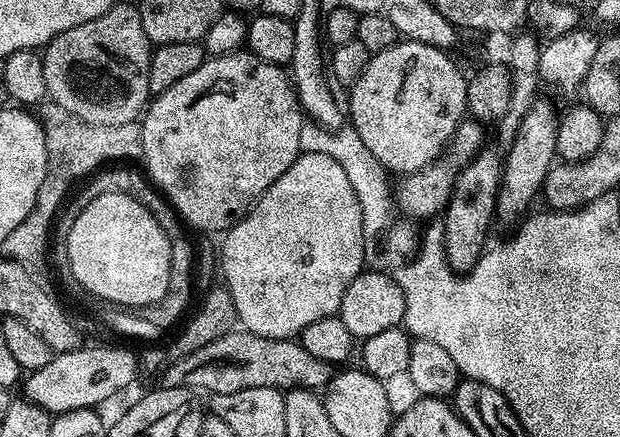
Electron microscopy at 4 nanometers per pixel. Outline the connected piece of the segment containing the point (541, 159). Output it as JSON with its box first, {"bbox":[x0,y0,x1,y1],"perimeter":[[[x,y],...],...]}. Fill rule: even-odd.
{"bbox":[494,98,559,226],"perimeter":[[[543,98],[535,100],[528,110],[515,140],[508,147],[502,162],[502,185],[498,188],[498,197],[494,215],[511,226],[517,225],[531,211],[530,203],[539,199],[542,185],[552,167],[556,164],[556,134],[558,133],[559,113],[550,109]],[[530,208],[530,209],[529,209]]]}

